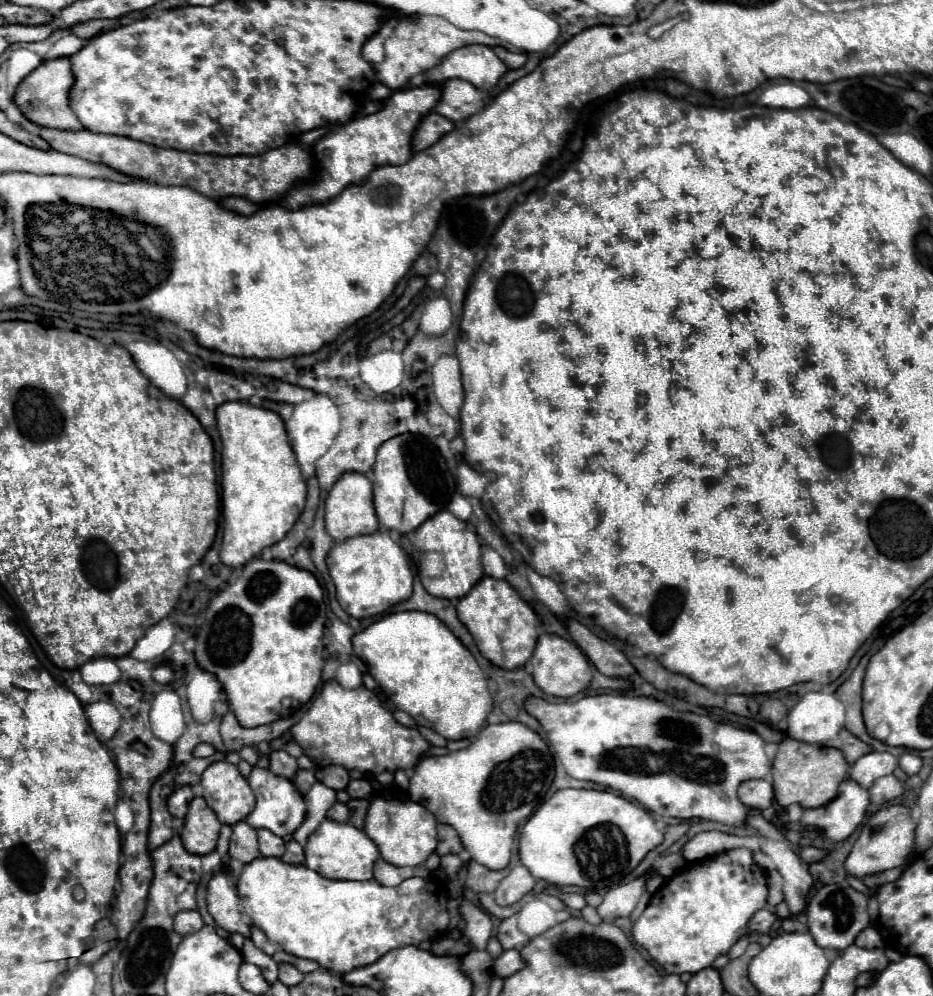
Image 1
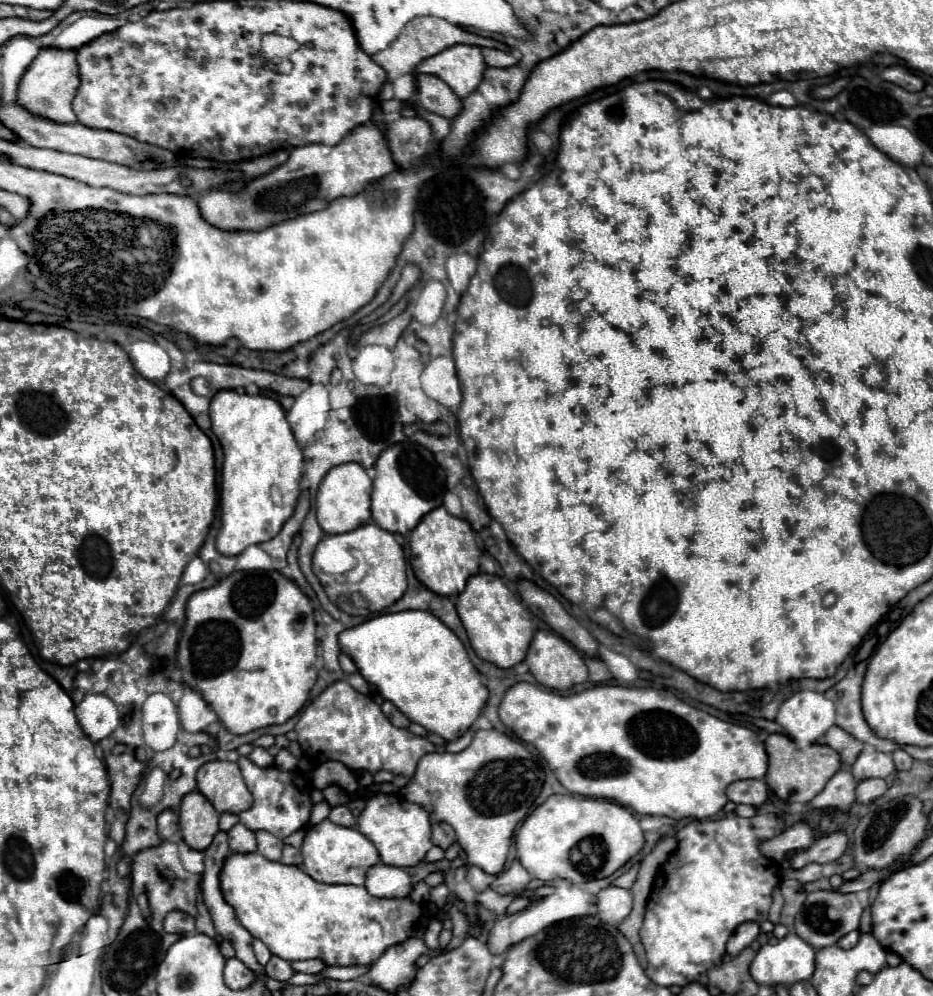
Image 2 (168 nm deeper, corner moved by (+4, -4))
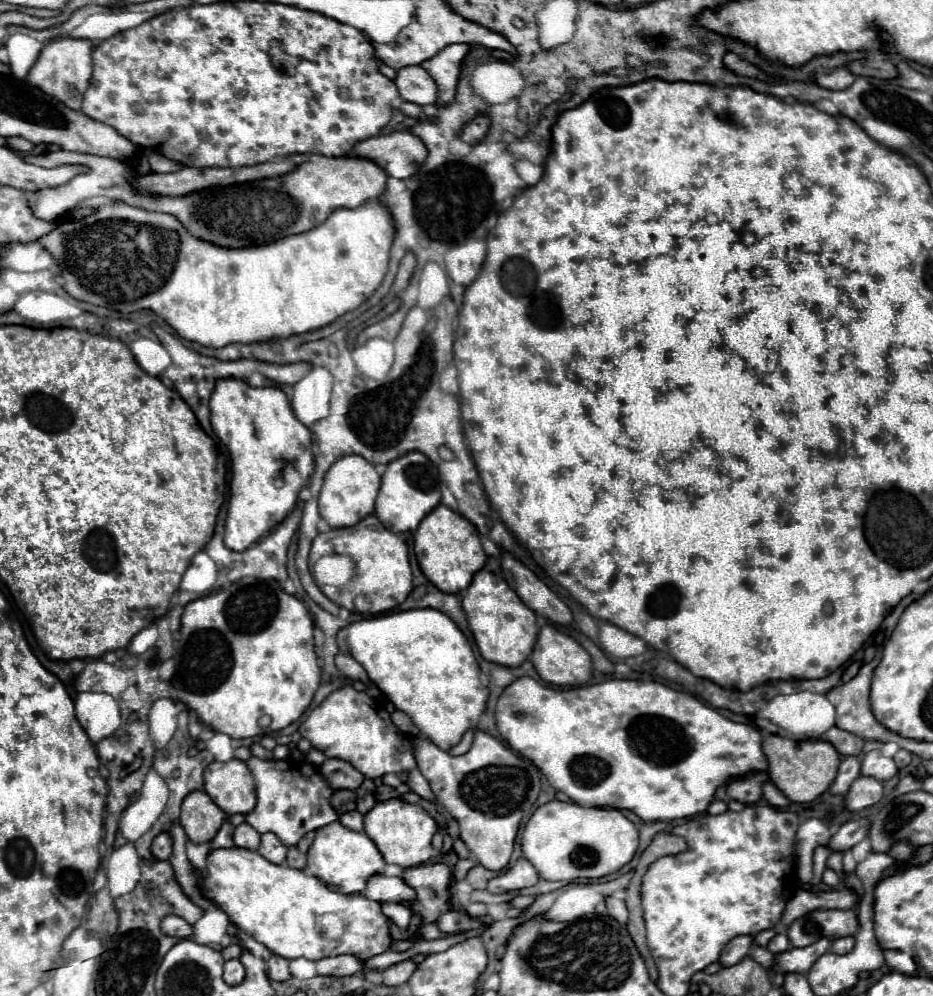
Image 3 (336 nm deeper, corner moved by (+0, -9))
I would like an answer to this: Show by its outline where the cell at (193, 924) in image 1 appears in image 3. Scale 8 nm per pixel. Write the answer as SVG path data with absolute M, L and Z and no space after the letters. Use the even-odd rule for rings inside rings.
M167 915L161 921L161 929L163 929L165 935L177 937L177 939L187 939L187 937L193 935L193 927L185 919L181 919L177 915Z

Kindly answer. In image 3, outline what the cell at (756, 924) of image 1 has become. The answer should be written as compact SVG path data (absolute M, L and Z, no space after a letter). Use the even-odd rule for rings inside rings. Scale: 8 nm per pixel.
M743 935L743 937L735 937L727 943L727 947L723 949L721 957L719 957L719 963L723 967L731 967L731 965L737 965L751 949L753 945L753 937L751 935Z

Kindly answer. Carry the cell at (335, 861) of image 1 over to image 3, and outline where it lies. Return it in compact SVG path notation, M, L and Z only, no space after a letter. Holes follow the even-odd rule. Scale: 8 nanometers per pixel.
M339 821L317 829L315 839L307 851L307 871L325 883L331 891L339 893L361 893L367 885L367 879L375 873L383 873L383 869L383 855L375 843L363 831L351 831Z

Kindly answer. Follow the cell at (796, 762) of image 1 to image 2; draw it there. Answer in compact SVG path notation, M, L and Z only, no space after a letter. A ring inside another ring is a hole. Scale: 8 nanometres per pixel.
M769 734L765 740L765 750L769 756L769 770L765 776L765 782L769 786L769 790L779 796L785 802L811 802L827 784L827 780L831 780L831 776L841 768L841 760L839 754L829 748L829 746L821 746L821 744L813 744L809 750L809 756L803 748L799 748L789 736L785 734Z

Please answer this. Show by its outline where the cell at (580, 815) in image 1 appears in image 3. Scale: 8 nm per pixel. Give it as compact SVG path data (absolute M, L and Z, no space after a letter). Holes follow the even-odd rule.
M555 799L537 807L531 815L521 847L523 857L535 865L541 879L571 883L575 879L599 879L627 865L639 847L639 831L619 811L581 807Z

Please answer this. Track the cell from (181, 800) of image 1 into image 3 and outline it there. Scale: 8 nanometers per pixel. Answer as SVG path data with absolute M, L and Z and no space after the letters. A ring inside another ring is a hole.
M159 833L153 839L153 845L151 845L153 857L155 859L169 859L171 851L173 851L173 839L171 839L171 835L169 833Z

